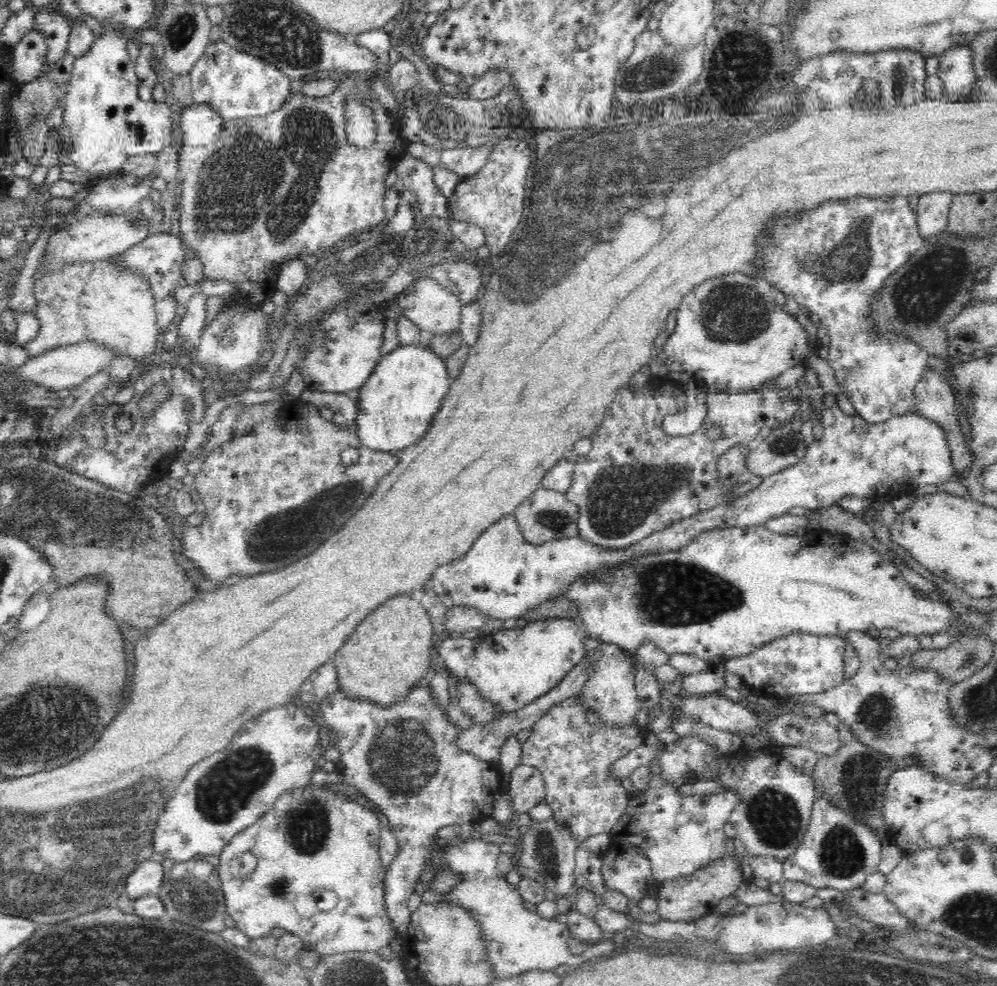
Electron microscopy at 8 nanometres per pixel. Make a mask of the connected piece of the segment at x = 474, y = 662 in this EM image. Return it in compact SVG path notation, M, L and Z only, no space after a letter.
M550 617L528 621L522 628L501 629L496 634L484 634L476 638L463 636L446 636L441 638L438 654L444 660L444 666L453 676L462 682L467 682L475 688L481 700L492 705L493 714L508 714L526 709L536 703L550 689L554 689L562 678L577 664L586 659L586 640L591 638L586 623L579 617Z

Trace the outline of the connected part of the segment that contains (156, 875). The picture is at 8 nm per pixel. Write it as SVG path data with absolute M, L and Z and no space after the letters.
M142 862L125 882L125 890L130 900L157 893L164 884L164 865L160 862Z

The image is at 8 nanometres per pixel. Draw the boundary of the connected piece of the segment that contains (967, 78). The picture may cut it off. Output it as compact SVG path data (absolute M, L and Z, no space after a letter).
M957 46L948 49L939 57L937 76L944 84L944 91L952 98L959 100L962 94L978 94L976 75L971 70L971 50L968 46Z

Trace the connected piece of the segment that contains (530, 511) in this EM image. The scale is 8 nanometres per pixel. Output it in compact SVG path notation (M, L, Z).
M541 487L530 498L522 502L514 513L517 525L522 529L526 539L532 543L578 535L580 532L580 525L578 525L580 506L570 501L562 491Z

